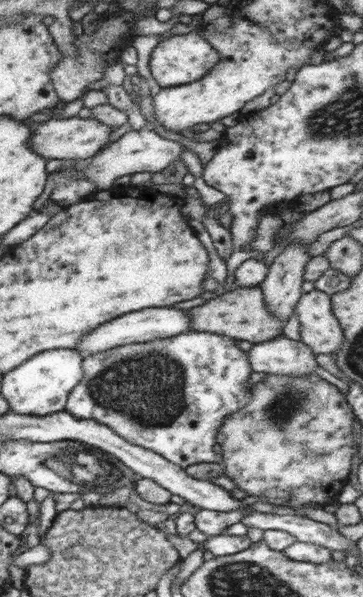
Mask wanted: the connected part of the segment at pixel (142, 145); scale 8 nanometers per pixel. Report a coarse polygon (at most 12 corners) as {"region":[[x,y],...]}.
{"region":[[151,128],[127,131],[84,170],[54,173],[54,189],[87,179],[99,189],[180,160],[183,146]]}

